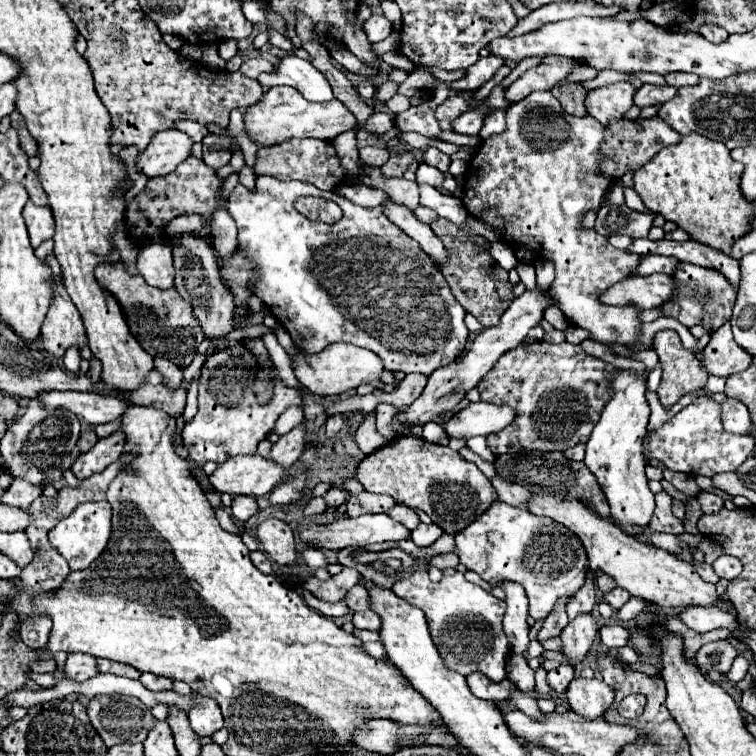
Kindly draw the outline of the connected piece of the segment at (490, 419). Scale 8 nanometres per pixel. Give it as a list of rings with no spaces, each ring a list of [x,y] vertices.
[[[476,402],[460,410],[456,418],[450,418],[444,424],[444,430],[450,438],[472,438],[472,436],[488,436],[494,432],[500,432],[510,422],[514,422],[516,412],[502,404],[488,404],[488,402]]]

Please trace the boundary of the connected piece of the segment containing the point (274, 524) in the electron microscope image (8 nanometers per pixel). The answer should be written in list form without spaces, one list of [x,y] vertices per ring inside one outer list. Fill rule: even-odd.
[[[278,518],[264,520],[256,530],[256,538],[270,560],[274,560],[278,564],[296,562],[294,534],[286,522],[282,522]]]

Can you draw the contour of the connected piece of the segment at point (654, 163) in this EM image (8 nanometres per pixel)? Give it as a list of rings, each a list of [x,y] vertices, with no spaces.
[[[690,132],[690,134],[682,136],[682,140],[678,144],[662,148],[648,164],[644,164],[638,172],[634,172],[634,190],[638,192],[638,196],[642,198],[642,202],[648,210],[662,214],[666,220],[676,222],[694,240],[728,254],[732,242],[738,240],[740,236],[744,236],[752,224],[752,204],[744,200],[744,196],[738,188],[742,170],[744,170],[744,166],[740,162],[732,160],[726,144],[710,140],[698,132]]]

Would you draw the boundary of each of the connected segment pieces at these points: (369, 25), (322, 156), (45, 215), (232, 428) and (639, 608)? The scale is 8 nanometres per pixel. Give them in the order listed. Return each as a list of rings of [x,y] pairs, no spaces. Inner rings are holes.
[[[372,14],[372,18],[364,24],[364,32],[368,40],[374,44],[374,42],[384,40],[392,32],[392,24],[390,20],[386,20],[384,14]]]
[[[290,138],[282,144],[274,146],[260,146],[256,152],[256,164],[254,164],[256,176],[268,174],[278,180],[306,180],[322,190],[336,190],[342,180],[346,178],[346,172],[340,164],[340,158],[330,142],[316,140],[316,138]]]
[[[28,202],[22,214],[28,226],[32,248],[38,248],[44,240],[50,240],[54,236],[54,218],[52,218],[50,206],[36,206]]]
[[[236,342],[224,350],[210,354],[208,360],[204,362],[198,380],[198,412],[192,420],[184,424],[182,430],[184,448],[198,466],[204,466],[210,460],[222,464],[238,454],[256,454],[258,442],[266,438],[268,432],[272,432],[274,422],[286,408],[290,406],[304,408],[304,390],[286,386],[280,380],[274,364],[270,364],[274,392],[270,402],[260,406],[252,390],[258,372],[260,372],[258,358],[252,352],[248,352],[248,348],[242,342]]]
[[[632,596],[620,610],[618,610],[618,618],[620,620],[632,620],[632,618],[636,618],[640,612],[644,612],[646,608],[652,608],[654,604],[652,602],[648,602],[648,600],[642,600],[642,598],[638,598],[638,596]]]

